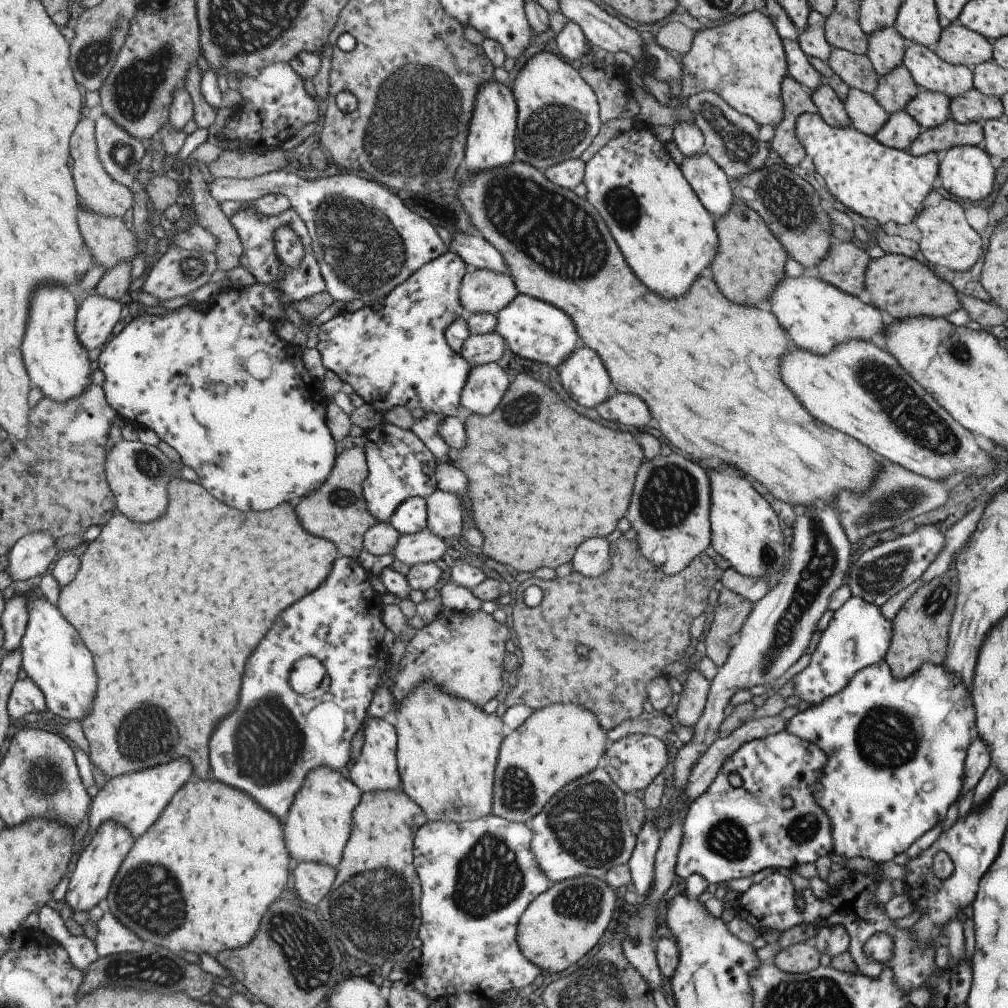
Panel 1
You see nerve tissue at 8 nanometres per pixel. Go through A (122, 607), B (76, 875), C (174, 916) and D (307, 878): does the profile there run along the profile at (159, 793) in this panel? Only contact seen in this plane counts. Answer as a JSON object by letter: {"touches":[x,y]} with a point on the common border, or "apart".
{"A":{"touches":[158,765]},"B":{"touches":[117,820]},"C":{"touches":[165,809]},"D":"apart"}

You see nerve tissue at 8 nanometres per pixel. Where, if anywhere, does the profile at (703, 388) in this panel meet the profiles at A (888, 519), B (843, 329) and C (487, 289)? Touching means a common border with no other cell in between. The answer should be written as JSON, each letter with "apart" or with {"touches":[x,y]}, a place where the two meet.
{"A":{"touches":[854,490]},"B":{"touches":[778,324]},"C":{"touches":[513,283]}}

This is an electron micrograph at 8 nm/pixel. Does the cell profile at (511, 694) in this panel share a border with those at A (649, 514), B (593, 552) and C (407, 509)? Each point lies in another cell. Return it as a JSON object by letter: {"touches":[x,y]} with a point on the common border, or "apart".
{"A":{"touches":[657,567]},"B":{"touches":[591,576]},"C":"apart"}

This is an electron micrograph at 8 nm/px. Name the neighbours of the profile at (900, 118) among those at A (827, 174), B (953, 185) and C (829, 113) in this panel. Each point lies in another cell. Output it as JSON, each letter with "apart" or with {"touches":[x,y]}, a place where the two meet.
{"A":{"touches":[887,145]},"B":"apart","C":"apart"}

